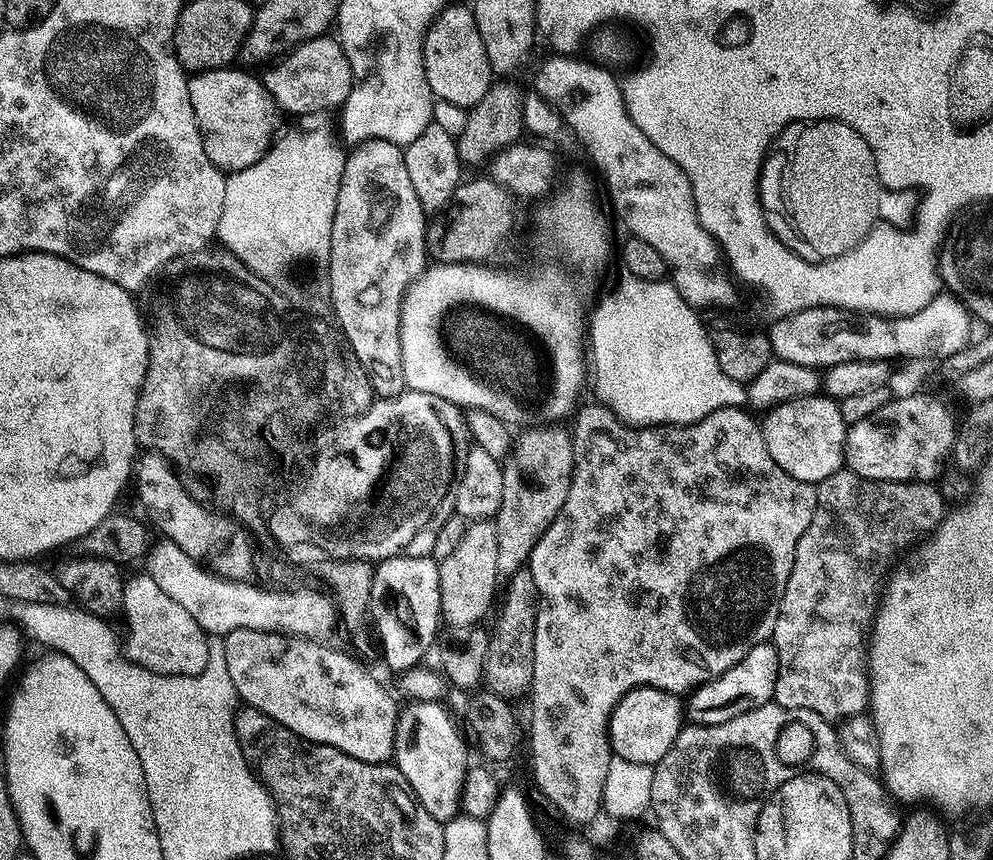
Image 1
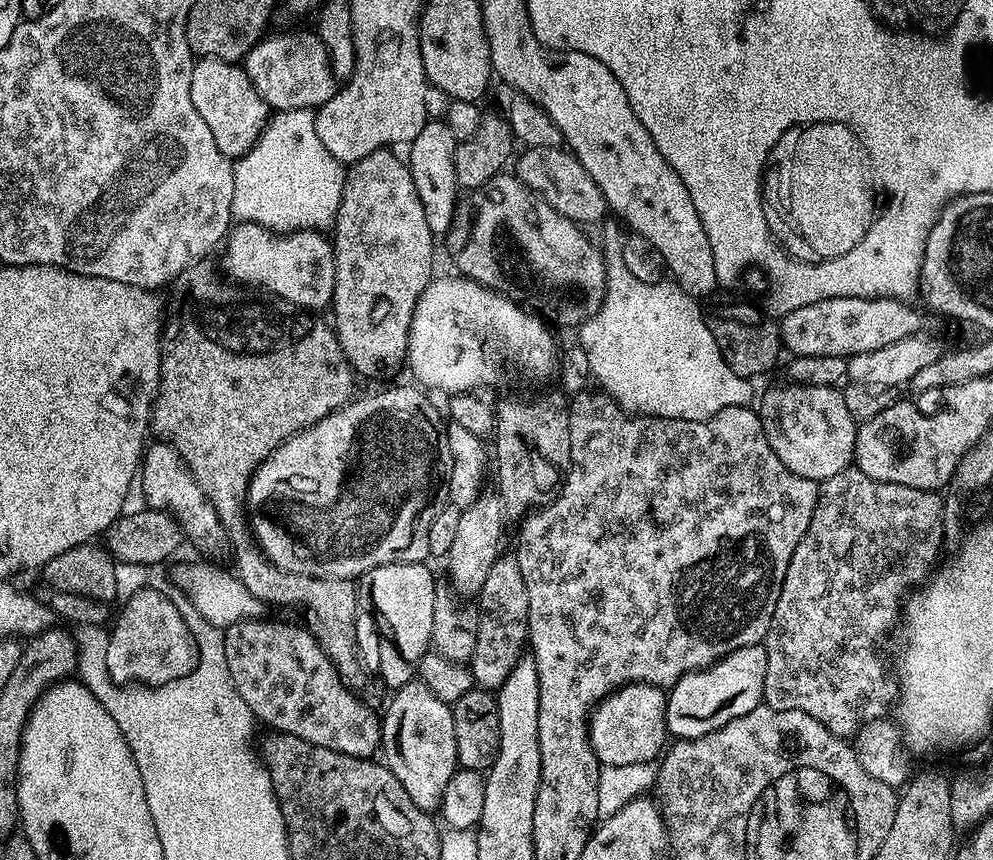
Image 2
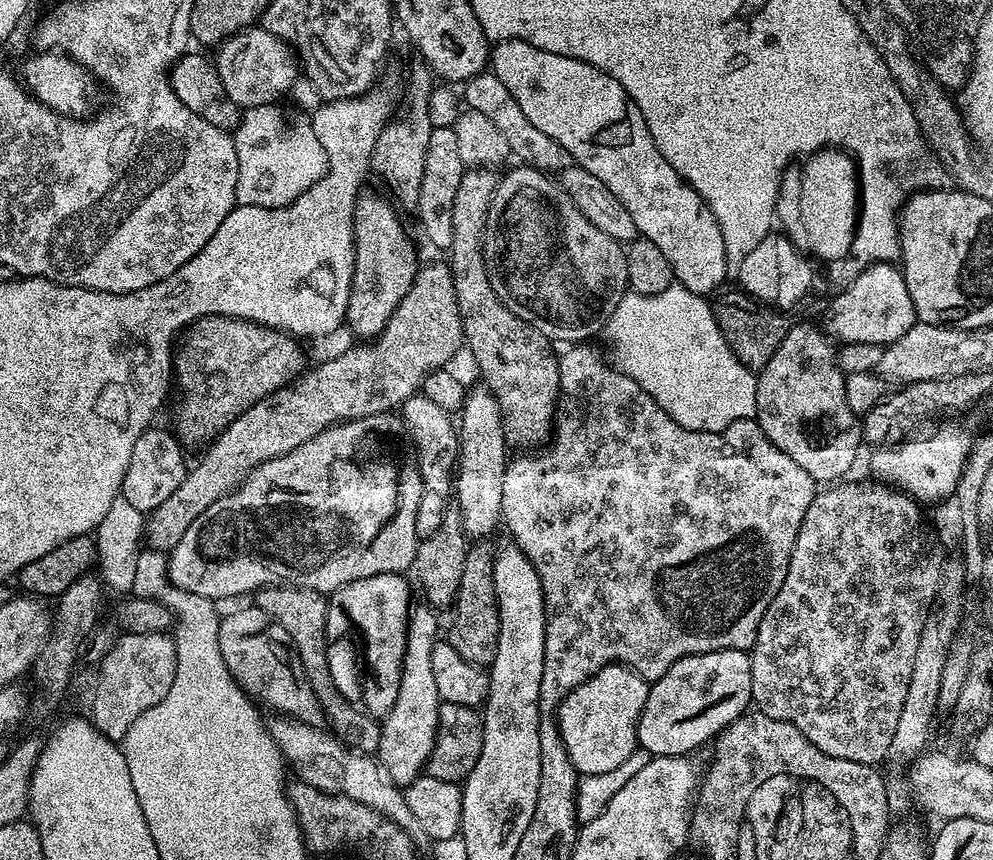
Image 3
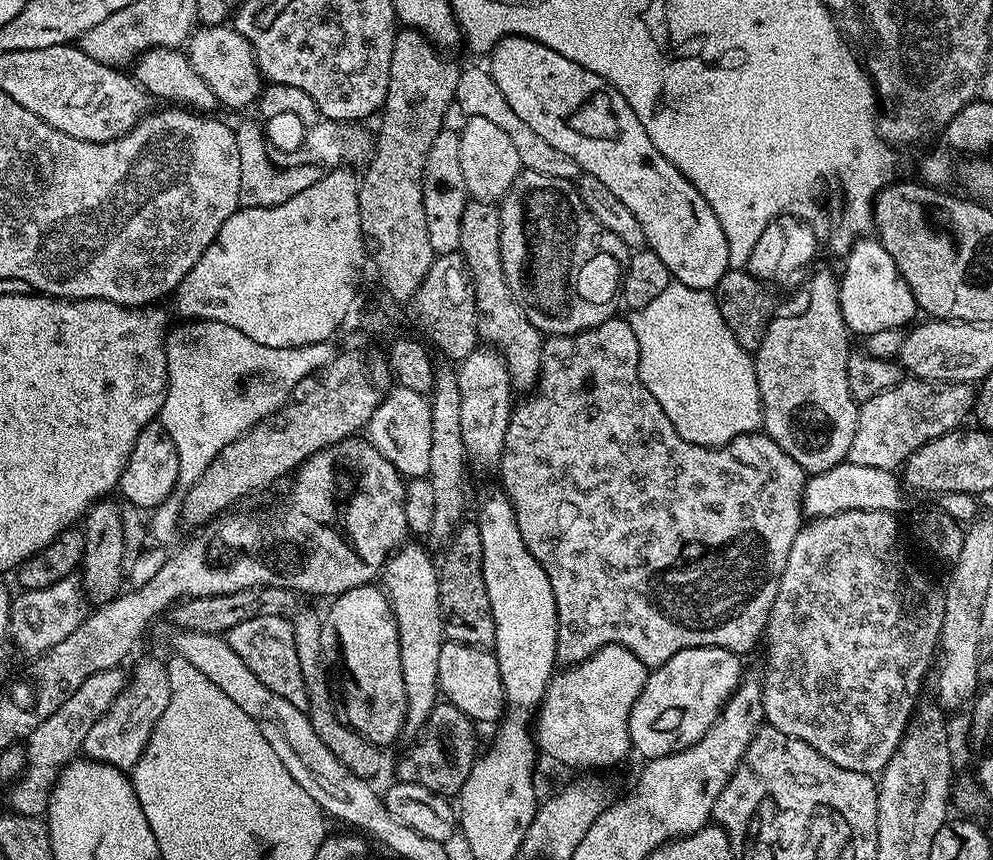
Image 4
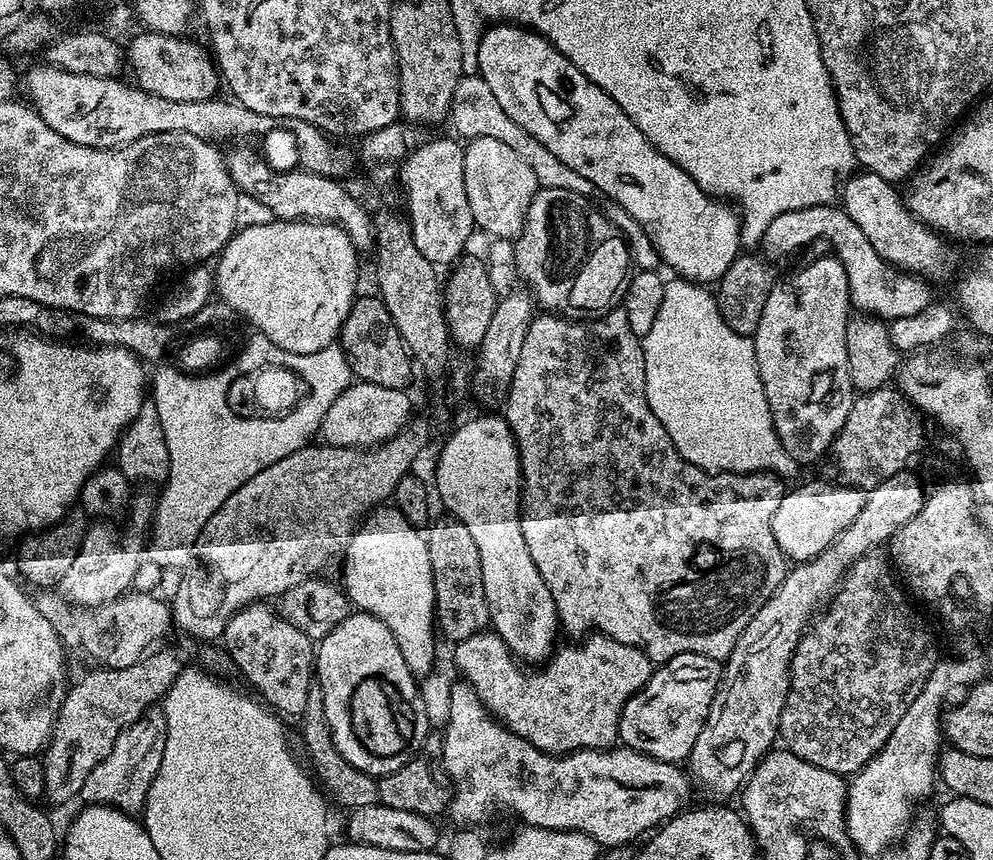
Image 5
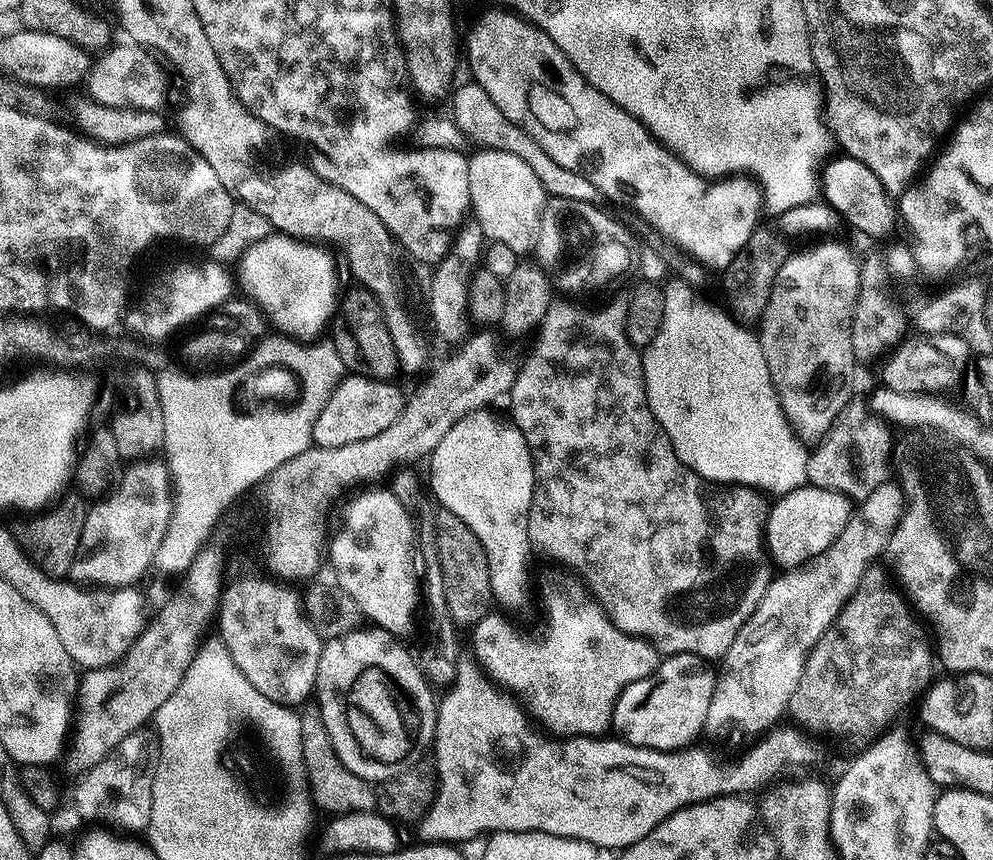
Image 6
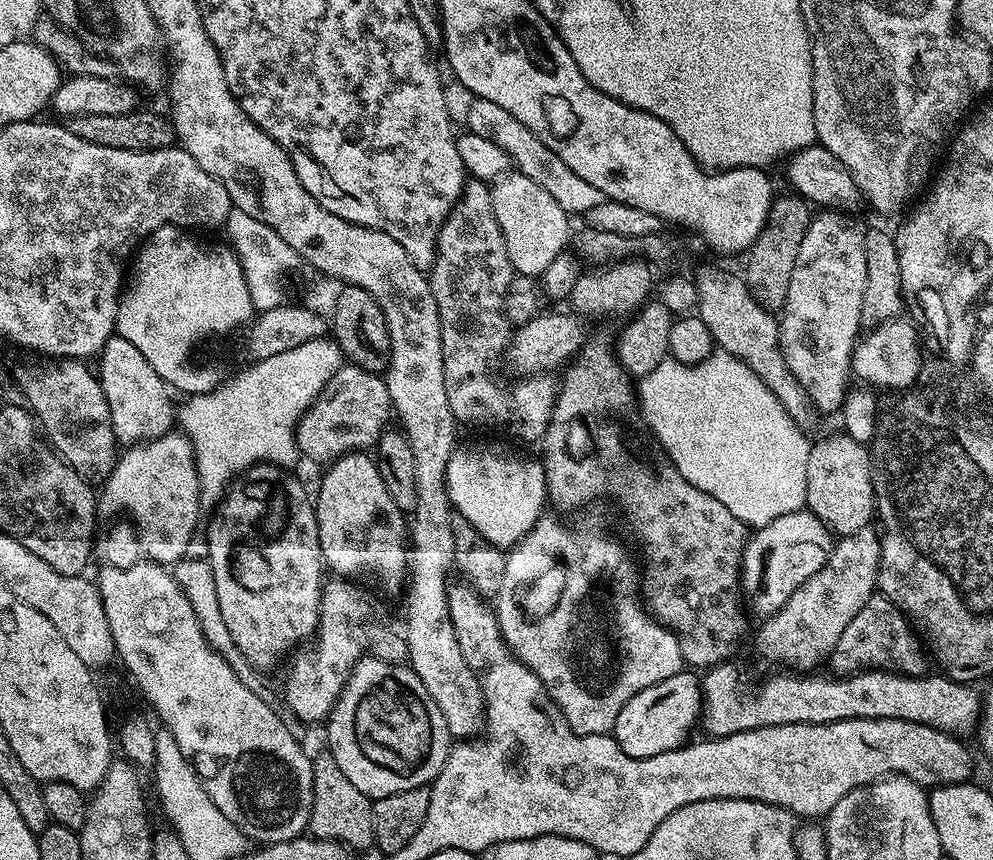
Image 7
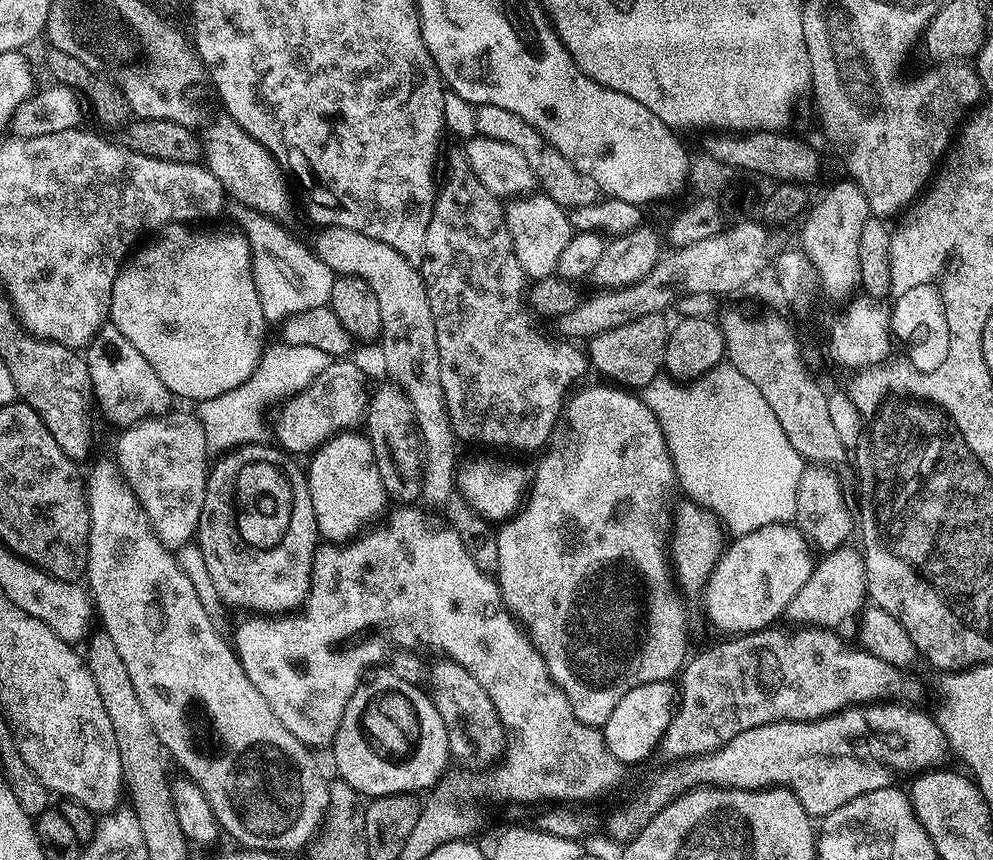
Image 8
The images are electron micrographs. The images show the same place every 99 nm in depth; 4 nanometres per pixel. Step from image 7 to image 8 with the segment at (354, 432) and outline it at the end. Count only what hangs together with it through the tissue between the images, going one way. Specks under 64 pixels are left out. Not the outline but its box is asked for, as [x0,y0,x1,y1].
[274,358,367,456]

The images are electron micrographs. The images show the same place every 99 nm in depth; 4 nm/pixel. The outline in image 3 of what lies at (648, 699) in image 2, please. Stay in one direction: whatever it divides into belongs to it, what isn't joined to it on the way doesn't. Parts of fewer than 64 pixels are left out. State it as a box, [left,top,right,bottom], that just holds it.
[558,664,649,777]

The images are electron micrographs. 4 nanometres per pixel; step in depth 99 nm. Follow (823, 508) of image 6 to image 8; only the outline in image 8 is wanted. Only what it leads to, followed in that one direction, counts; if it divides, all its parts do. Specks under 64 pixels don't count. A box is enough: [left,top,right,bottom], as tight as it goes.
[702,524,814,636]

